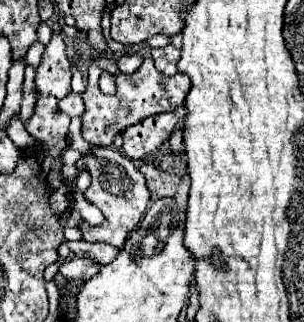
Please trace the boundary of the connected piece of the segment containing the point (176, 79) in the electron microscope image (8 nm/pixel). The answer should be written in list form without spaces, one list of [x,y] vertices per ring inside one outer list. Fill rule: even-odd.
[[[98,56],[92,62],[90,70],[88,70],[88,84],[86,84],[86,90],[82,94],[84,96],[84,104],[86,104],[86,112],[82,116],[82,136],[90,144],[110,146],[114,136],[124,132],[128,126],[138,124],[140,120],[144,120],[148,116],[162,114],[162,112],[174,112],[174,108],[184,106],[188,90],[190,90],[190,78],[188,76],[176,74],[176,76],[168,78],[162,72],[156,70],[152,58],[146,58],[136,72],[124,74],[124,72],[118,70],[118,66],[116,66],[116,62],[112,58]],[[104,70],[116,74],[118,92],[114,96],[106,96],[98,88],[98,78],[100,78],[100,74]]]

